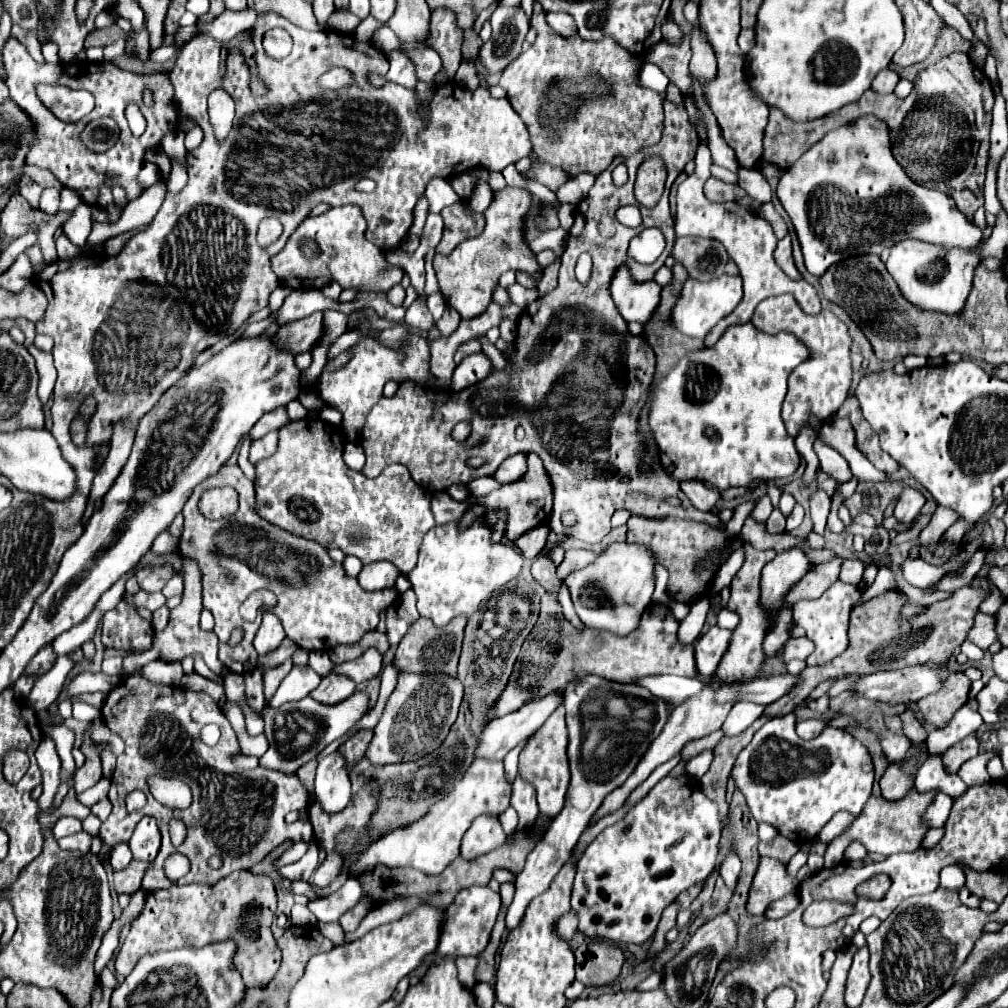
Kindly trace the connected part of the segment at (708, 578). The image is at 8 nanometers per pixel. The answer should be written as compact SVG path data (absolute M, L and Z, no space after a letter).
M745 501L741 503L733 519L725 527L713 527L707 523L695 523L695 521L683 521L675 517L661 517L661 519L651 519L651 517L641 517L641 515L631 515L627 521L627 541L645 541L645 545L651 545L655 553L659 553L659 563L669 571L669 581L667 581L667 593L681 603L691 605L697 601L701 595L707 595L711 591L713 577L717 569L723 563L723 555L727 551L727 541L737 535L743 527L743 521L751 515L753 507L757 501Z

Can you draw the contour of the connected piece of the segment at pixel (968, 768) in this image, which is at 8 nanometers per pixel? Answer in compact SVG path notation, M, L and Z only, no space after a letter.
M989 749L985 753L979 753L971 761L967 761L967 765L963 765L963 769L959 771L959 777L965 781L967 787L975 787L975 785L987 783L991 779L989 773L987 773L987 763L989 763L991 757L997 757L997 755L999 755L997 749Z

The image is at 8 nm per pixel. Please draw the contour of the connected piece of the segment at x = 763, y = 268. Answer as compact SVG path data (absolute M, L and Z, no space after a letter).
M699 145L697 147L697 155L695 155L695 171L677 187L677 211L673 215L673 223L675 223L675 237L707 237L707 239L715 239L721 241L729 253L729 257L737 263L741 277L743 277L743 301L727 315L723 317L705 337L705 345L713 345L721 335L723 329L727 329L727 325L741 325L741 323L749 323L753 317L755 307L775 295L783 295L783 293L791 293L795 297L795 301L801 305L801 309L809 315L815 315L821 311L821 301L815 287L809 285L807 281L793 281L789 279L777 265L773 259L773 251L777 245L775 233L771 229L771 225L761 219L759 215L747 213L743 209L739 209L739 205L735 202L713 203L705 197L703 193L703 183L711 177L709 173L709 165L711 165L711 153L707 145Z

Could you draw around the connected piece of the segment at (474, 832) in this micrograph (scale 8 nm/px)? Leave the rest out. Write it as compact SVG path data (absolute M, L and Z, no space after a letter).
M479 815L471 827L467 829L463 843L461 843L461 855L467 859L475 859L479 855L485 855L507 839L505 831L501 829L501 823L497 815Z

